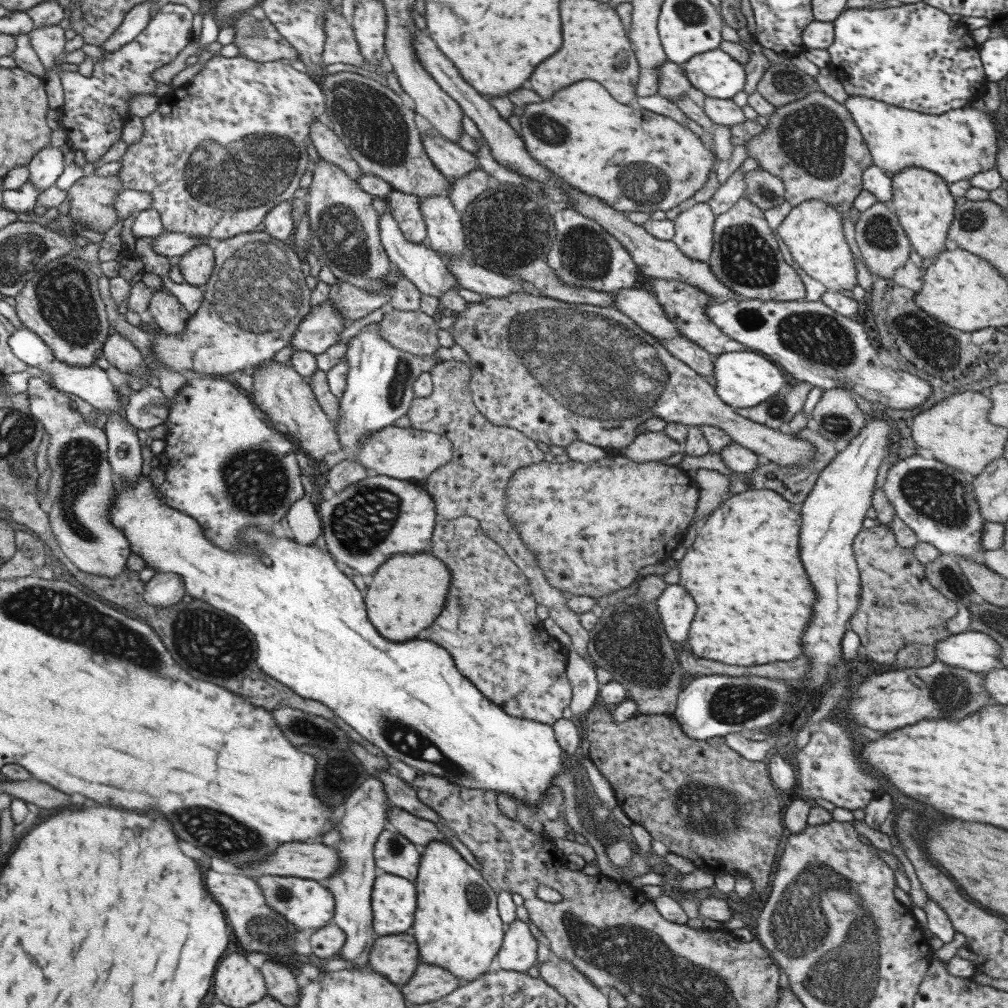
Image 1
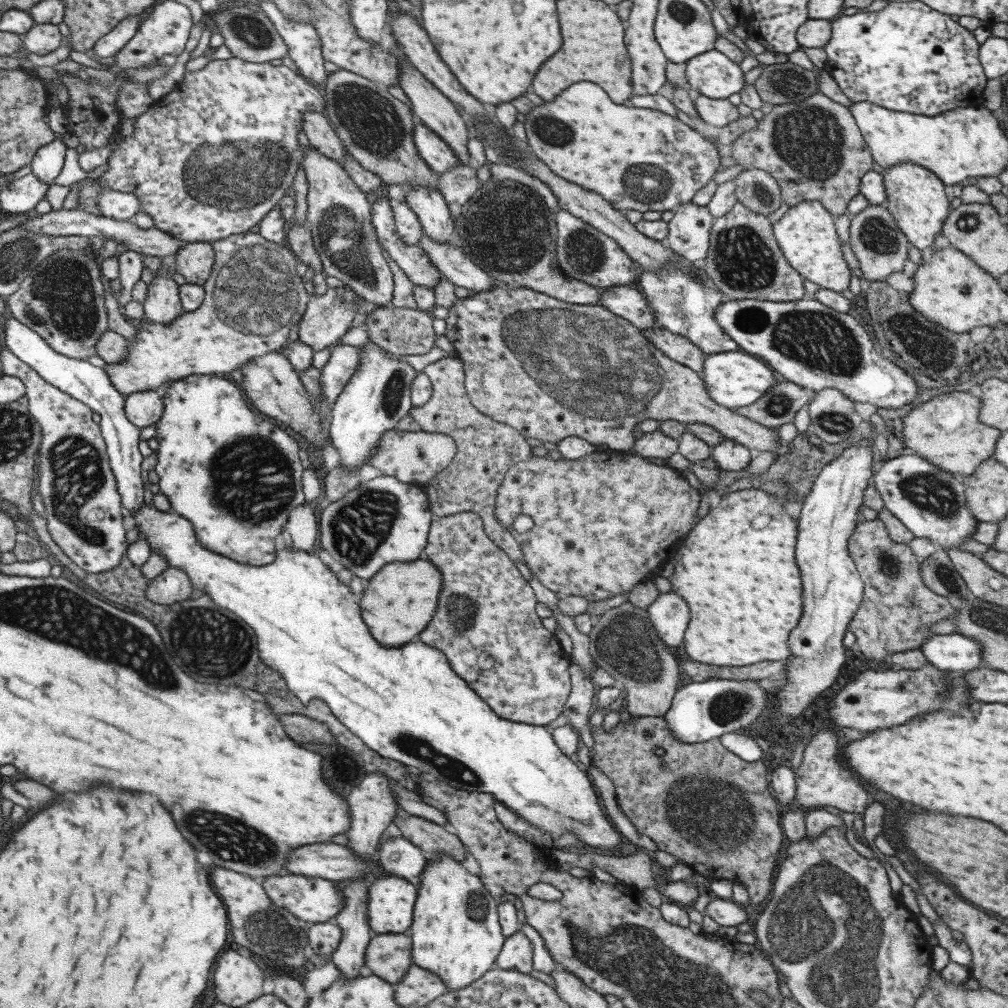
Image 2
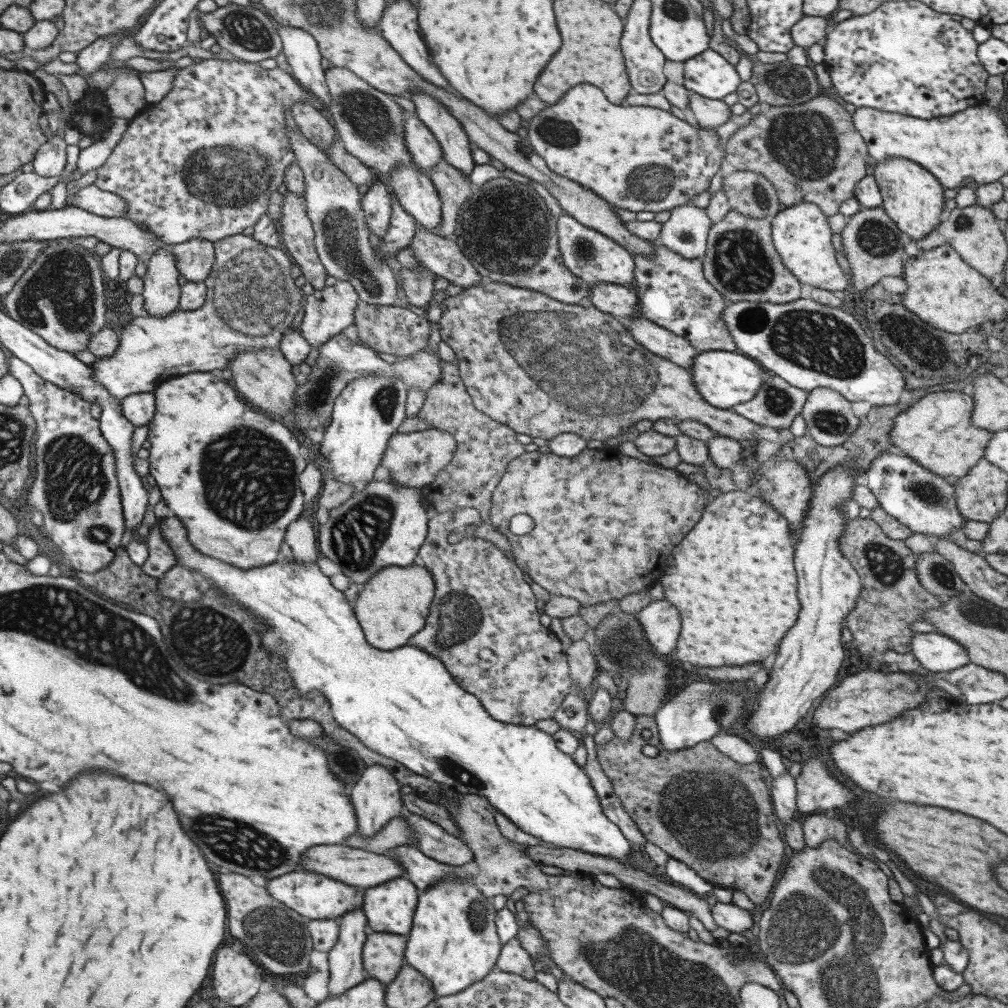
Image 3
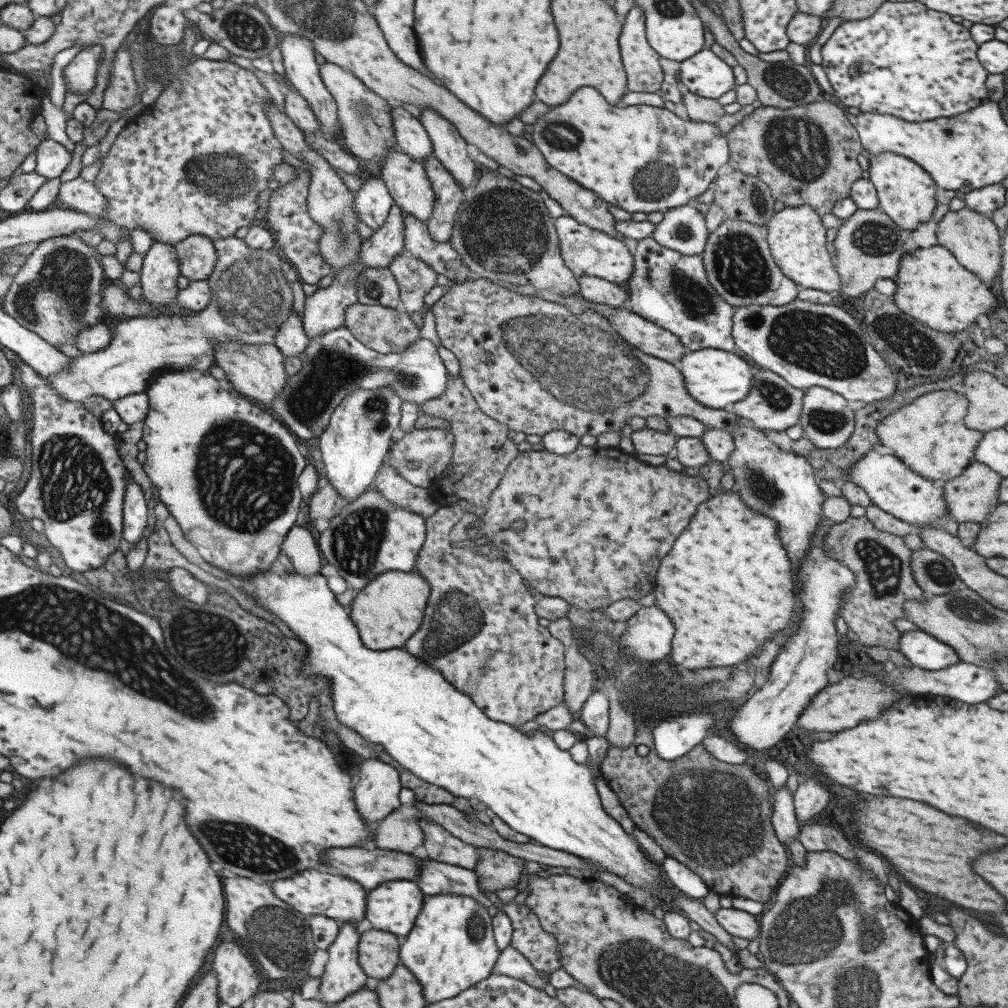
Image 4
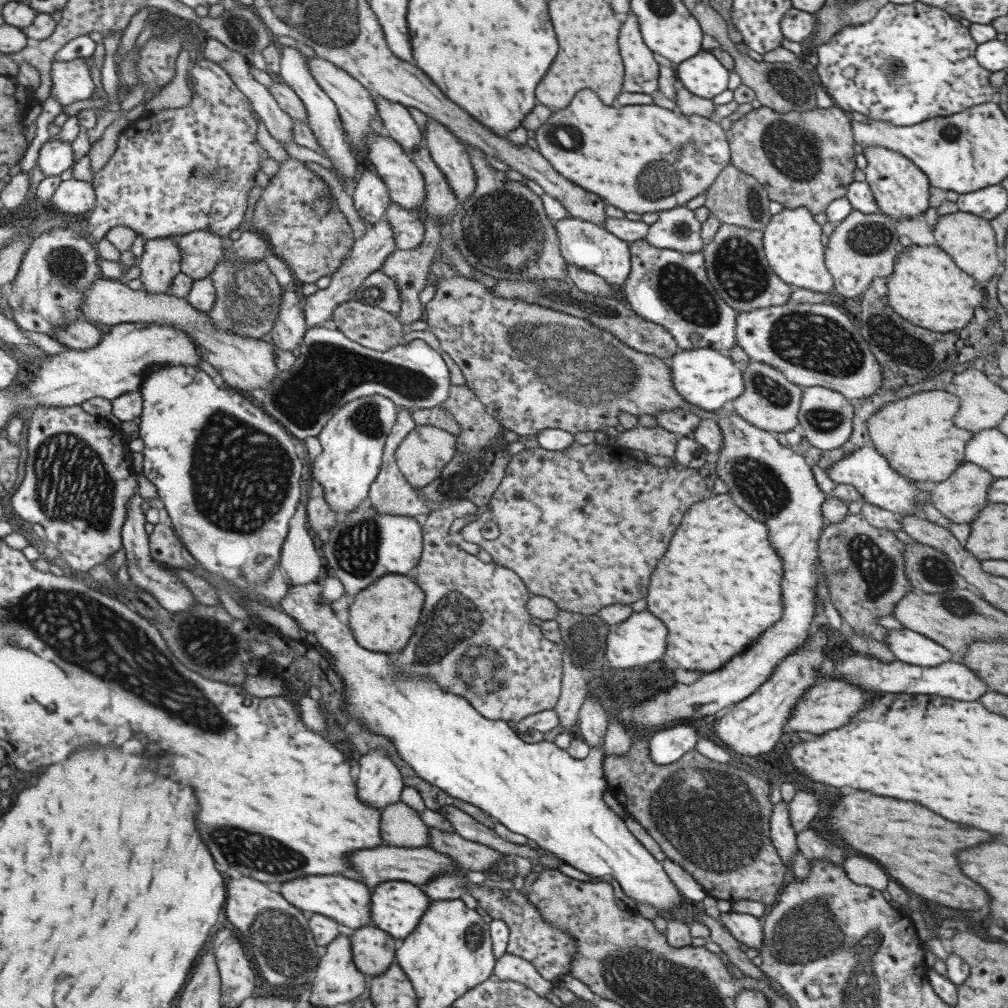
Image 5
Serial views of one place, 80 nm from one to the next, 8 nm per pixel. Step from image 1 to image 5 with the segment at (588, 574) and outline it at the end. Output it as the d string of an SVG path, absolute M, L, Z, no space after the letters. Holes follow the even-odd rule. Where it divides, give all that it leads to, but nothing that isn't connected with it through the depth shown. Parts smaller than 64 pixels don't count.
M573 441L565 450L546 451L541 447L524 448L509 457L509 461L504 468L503 478L492 492L488 505L482 509L478 520L467 523L460 528L459 532L465 542L478 544L487 554L490 554L493 563L502 567L506 566L509 570L512 570L521 579L524 586L527 587L530 595L541 595L545 598L550 598L551 602L555 602L555 606L559 610L583 615L595 615L603 607L613 604L627 604L630 606L635 600L645 596L649 576L651 576L657 560L661 558L661 554L667 550L669 540L671 540L675 528L679 526L685 510L688 509L688 506L699 502L703 498L705 489L705 482L699 473L696 473L696 470L689 468L679 470L679 466L651 466L651 464L637 460L628 450L621 446L599 445L595 442L583 445ZM490 518L497 520L499 536L487 540L481 536L480 525Z

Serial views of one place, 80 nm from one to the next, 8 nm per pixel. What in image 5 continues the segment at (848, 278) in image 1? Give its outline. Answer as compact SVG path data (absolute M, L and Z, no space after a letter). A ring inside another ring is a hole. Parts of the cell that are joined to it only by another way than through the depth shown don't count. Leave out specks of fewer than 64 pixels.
M805 208L782 209L770 215L762 232L762 247L772 271L793 289L805 289L824 294L833 290L834 280L824 265L824 246L821 244L822 226Z

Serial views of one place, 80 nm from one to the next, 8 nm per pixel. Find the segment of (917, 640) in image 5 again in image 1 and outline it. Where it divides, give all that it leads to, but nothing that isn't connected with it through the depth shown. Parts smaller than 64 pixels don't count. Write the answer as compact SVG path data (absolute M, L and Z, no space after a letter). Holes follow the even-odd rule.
M969 630L950 634L947 638L937 640L933 646L936 659L952 667L961 667L974 673L1002 667L998 659L998 642L984 632Z

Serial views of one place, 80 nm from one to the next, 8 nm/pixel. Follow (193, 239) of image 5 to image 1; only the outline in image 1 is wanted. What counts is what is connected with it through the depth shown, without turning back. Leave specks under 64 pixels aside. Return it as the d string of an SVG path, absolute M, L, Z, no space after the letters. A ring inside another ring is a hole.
M198 244L173 260L185 283L202 288L214 267L214 254L205 244Z

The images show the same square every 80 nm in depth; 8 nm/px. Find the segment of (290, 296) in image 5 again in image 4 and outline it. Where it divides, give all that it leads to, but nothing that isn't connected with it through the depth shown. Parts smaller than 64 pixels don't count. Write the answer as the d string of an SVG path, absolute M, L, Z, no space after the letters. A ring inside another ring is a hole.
M292 309L290 310L290 315L277 329L275 337L273 337L273 345L283 358L293 358L303 353L307 343L309 343L309 339L307 339L303 331L301 318Z

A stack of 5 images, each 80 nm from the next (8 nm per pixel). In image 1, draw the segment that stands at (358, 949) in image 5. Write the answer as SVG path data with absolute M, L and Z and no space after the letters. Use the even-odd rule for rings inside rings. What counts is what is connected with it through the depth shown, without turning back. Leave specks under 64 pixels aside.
M410 931L378 937L368 955L371 969L397 986L410 980L419 962L419 952Z

